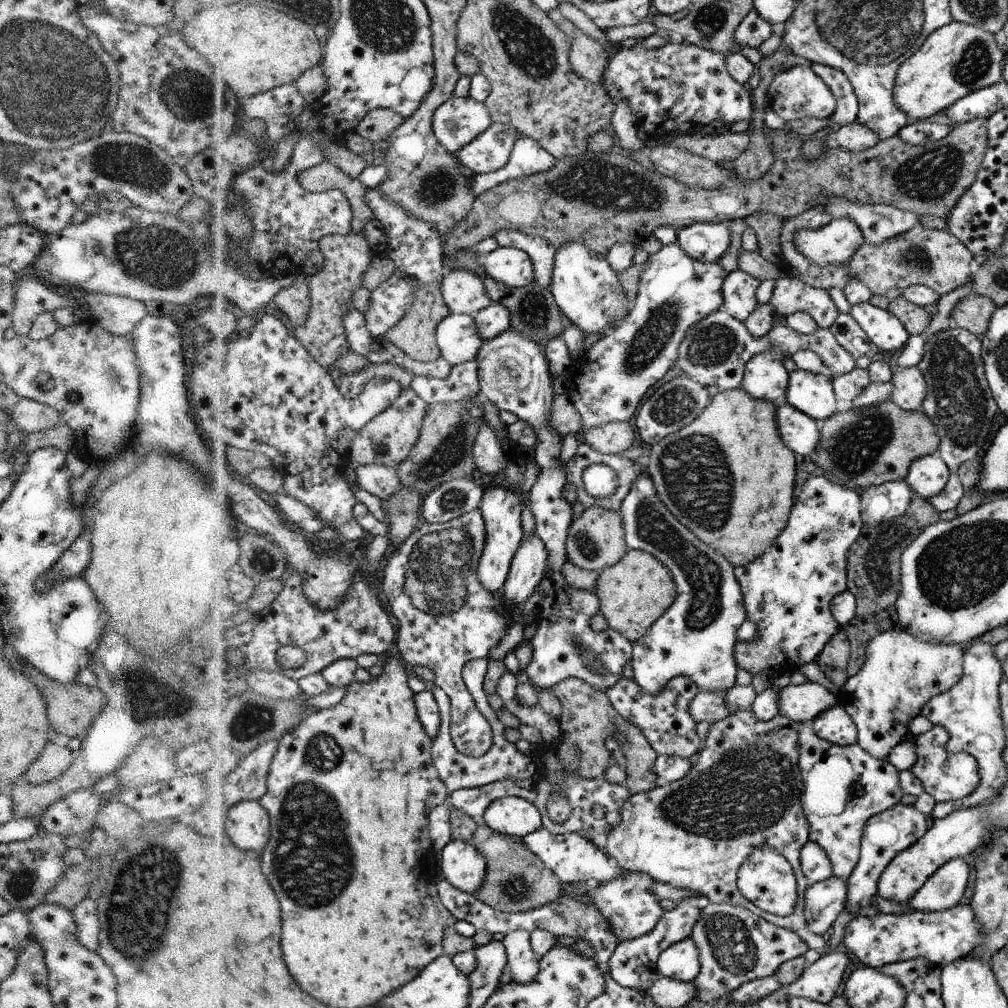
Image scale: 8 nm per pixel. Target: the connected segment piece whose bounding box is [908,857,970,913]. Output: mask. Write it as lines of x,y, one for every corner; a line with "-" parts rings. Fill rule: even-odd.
962,857
949,860
932,875
925,886
910,899
911,909
927,913
954,908
970,880
970,866

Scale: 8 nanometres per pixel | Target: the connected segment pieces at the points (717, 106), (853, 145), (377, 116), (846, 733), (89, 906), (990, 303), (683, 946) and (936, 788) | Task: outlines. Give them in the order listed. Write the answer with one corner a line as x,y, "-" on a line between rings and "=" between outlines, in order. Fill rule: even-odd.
756,10
750,14
734,30
734,40
736,46
732,52
712,52
696,44
690,44
673,38
670,42
660,46
660,48
646,48
644,40
636,39
636,43
628,48
620,48
613,59
609,59
608,70
600,80
600,86
606,90
612,102
626,100
630,106
634,118
636,118
636,128
645,133
649,139
662,137
669,134
701,134
701,135
725,135
746,133
750,116
752,116
752,102
750,94
746,88
733,79
726,65
728,54
740,53
740,48
759,47
764,40
777,30
772,24
768,24
=
852,122
836,127
832,136
834,145
848,150
848,152
862,152
876,146
880,137
876,132
866,128
866,125
=
393,108
374,109
356,128
356,131
372,142
389,140
407,120
=
839,704
822,712
812,723
814,734
832,744
852,746
857,743
857,724
853,717
=
86,897
73,910
74,922
78,928
79,941
91,951
100,948
100,923
97,915
97,901
=
973,291
964,296
952,312
952,318
957,326
976,335
983,335
989,330
997,305
990,297
976,294
=
692,937
661,952
657,962
660,975
680,982
692,982
701,972
700,953
=
934,725
927,731
916,737
918,758
911,770
912,774
922,782
924,791
935,798
936,803
960,800
974,792
980,784
977,760
966,752
958,754
948,752
945,746
949,742
949,732
943,726

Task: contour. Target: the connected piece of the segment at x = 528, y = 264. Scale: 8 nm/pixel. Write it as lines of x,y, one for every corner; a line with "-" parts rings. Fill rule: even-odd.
498,247
479,256
478,262
490,278
504,286
523,287
534,282
533,259
522,249

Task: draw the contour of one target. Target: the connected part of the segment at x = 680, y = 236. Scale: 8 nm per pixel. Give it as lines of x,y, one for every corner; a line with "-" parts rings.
729,222
694,223
677,231
676,243
696,260
716,262
728,252
730,245

